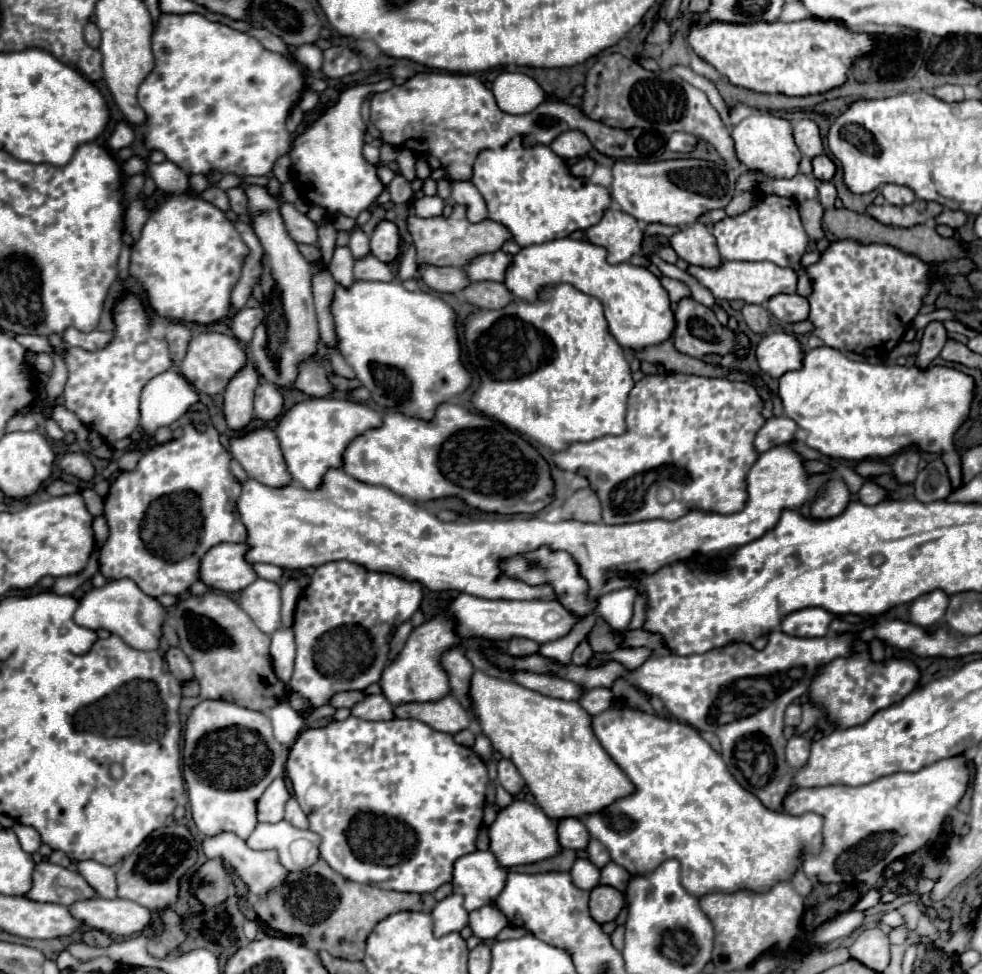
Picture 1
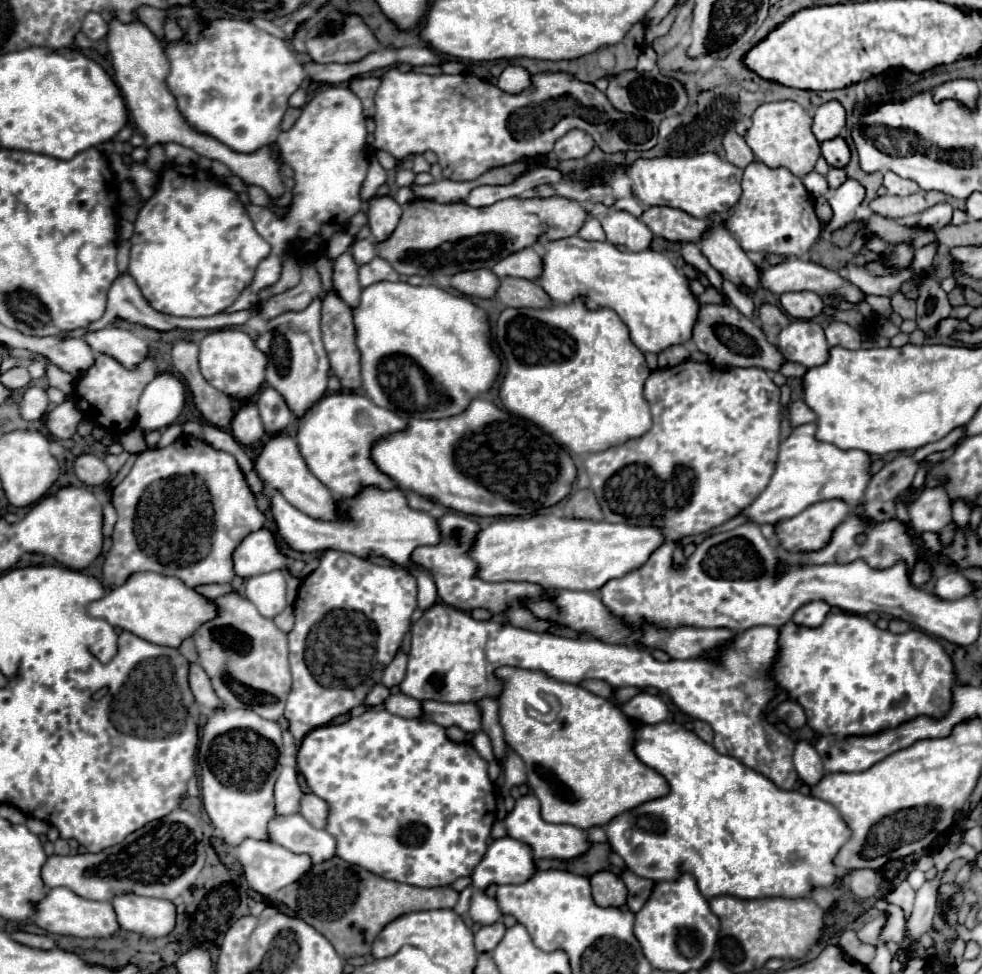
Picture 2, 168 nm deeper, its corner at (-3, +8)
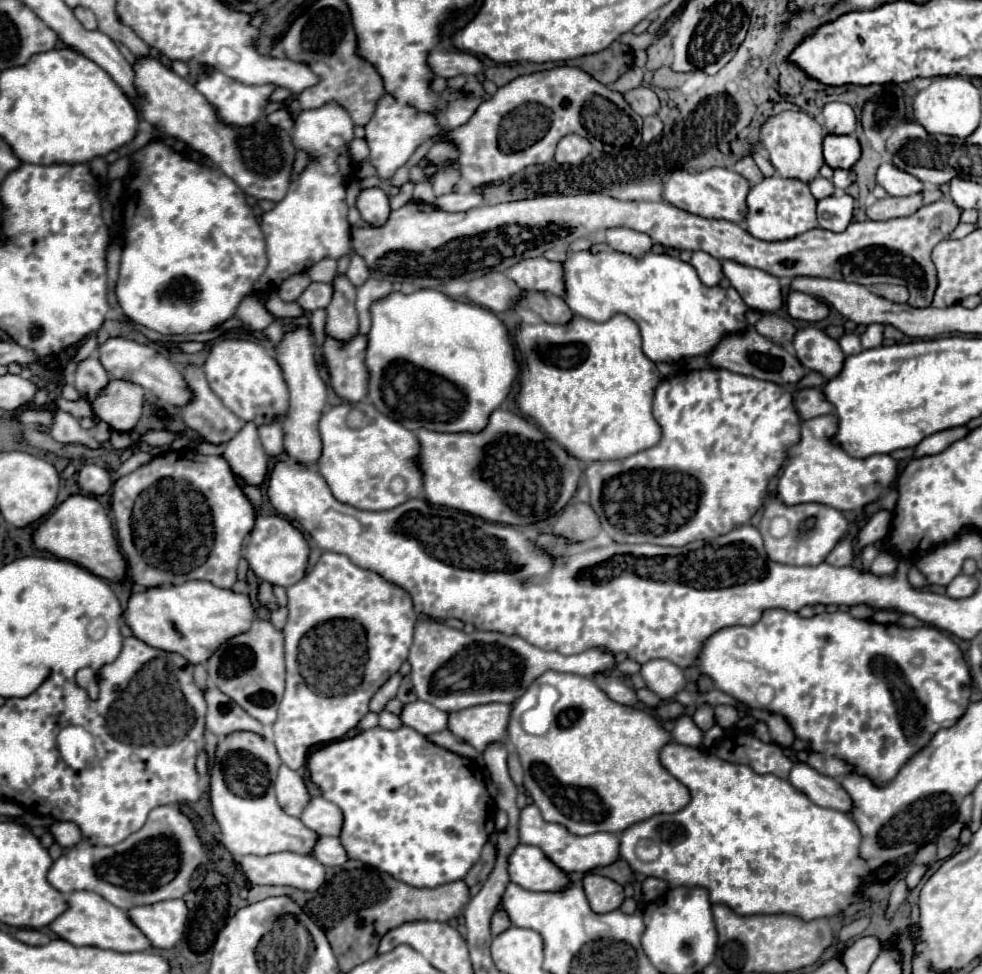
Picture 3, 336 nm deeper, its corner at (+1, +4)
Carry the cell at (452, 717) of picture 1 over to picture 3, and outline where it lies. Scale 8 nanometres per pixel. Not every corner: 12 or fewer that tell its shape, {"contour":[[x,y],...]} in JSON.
{"contour":[[511,704],[449,714],[449,730],[477,752],[505,740]]}

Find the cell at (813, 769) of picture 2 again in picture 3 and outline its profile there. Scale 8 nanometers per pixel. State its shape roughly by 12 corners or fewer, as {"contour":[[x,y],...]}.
{"contour":[[797,762],[789,782],[815,804],[849,814],[851,796],[839,780]]}

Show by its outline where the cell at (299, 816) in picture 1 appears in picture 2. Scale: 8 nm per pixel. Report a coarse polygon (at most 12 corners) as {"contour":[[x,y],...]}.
{"contour":[[315,794],[301,796],[299,814],[325,826],[327,806]]}

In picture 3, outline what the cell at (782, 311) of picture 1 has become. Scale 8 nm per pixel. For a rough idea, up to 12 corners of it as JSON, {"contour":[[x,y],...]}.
{"contour":[[789,292],[791,318],[817,322],[829,306],[805,292]]}

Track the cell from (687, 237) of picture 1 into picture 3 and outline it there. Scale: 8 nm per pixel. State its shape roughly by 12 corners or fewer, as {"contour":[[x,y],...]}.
{"contour":[[733,260],[723,272],[751,310],[777,312],[777,276]]}

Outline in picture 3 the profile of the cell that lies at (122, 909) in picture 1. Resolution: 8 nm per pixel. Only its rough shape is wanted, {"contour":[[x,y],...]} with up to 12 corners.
{"contour":[[185,900],[129,910],[155,948],[175,948],[185,936]]}

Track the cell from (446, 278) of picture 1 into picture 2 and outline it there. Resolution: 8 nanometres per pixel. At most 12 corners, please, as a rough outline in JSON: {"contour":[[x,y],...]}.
{"contour":[[463,270],[451,286],[467,296],[493,298],[491,270]]}

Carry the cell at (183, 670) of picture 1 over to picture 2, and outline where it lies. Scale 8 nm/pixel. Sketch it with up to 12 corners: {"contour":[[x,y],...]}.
{"contour":[[197,662],[189,664],[189,686],[205,712],[223,706],[209,676]]}

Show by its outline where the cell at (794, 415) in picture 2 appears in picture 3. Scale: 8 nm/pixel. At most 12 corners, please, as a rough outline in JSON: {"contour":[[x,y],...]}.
{"contour":[[803,388],[795,408],[803,420],[831,414],[821,388]]}

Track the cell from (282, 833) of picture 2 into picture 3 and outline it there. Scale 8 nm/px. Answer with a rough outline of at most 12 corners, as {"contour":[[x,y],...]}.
{"contour":[[321,836],[313,856],[323,866],[341,866],[349,860],[339,838]]}

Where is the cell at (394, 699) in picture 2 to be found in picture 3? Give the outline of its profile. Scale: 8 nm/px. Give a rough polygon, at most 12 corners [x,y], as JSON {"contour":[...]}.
{"contour":[[421,700],[405,704],[403,724],[423,736],[447,730],[447,712]]}

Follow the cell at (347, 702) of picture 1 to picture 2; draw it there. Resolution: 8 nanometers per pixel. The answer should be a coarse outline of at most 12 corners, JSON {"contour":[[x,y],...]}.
{"contour":[[375,684],[365,702],[381,704],[389,696],[389,688]]}

